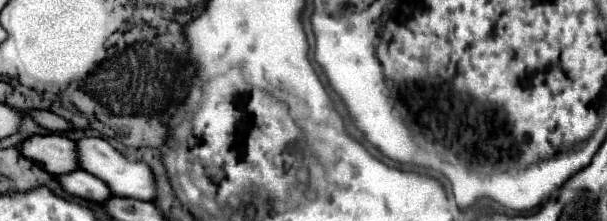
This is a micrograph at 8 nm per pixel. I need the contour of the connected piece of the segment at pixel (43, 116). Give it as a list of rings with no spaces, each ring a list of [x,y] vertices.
[[[32,111],[32,117],[46,129],[54,131],[54,133],[62,133],[62,131],[70,131],[72,129],[72,123],[68,123],[66,119],[62,119],[60,115],[56,113],[50,113],[50,111]]]

